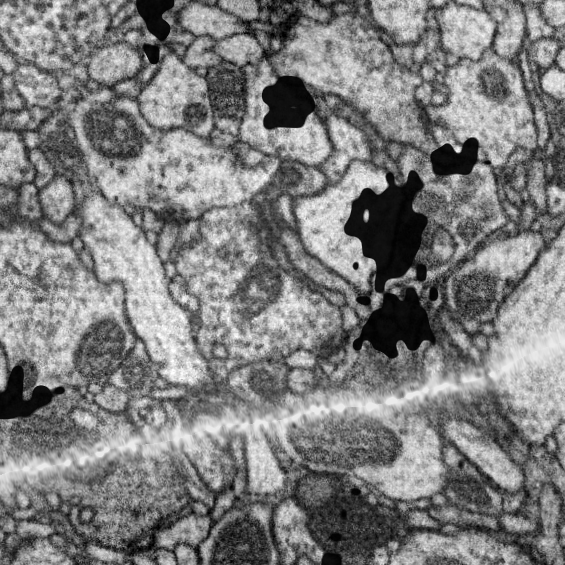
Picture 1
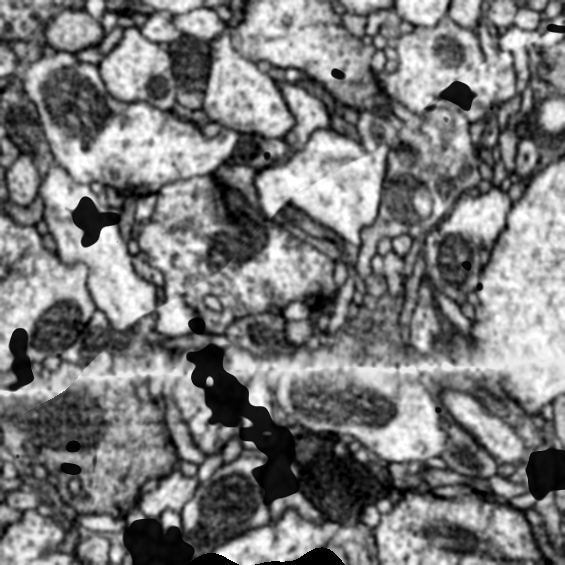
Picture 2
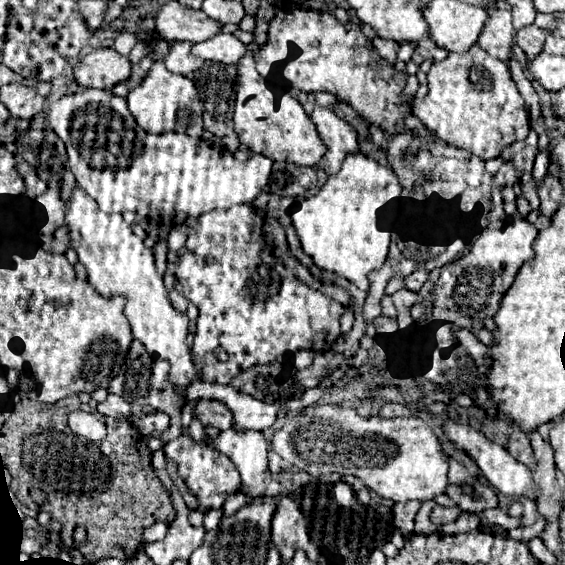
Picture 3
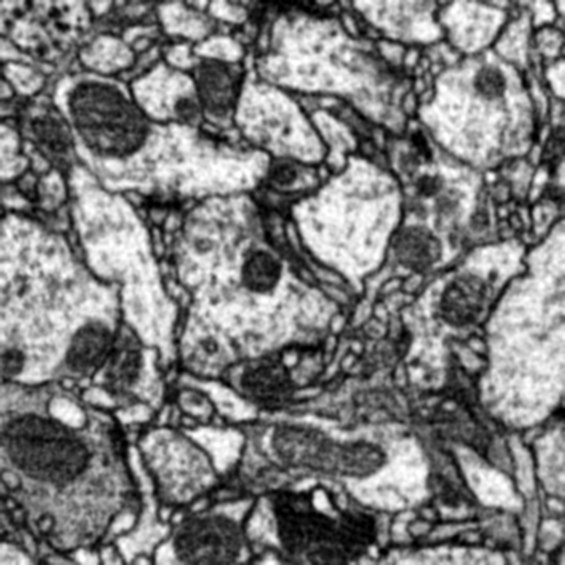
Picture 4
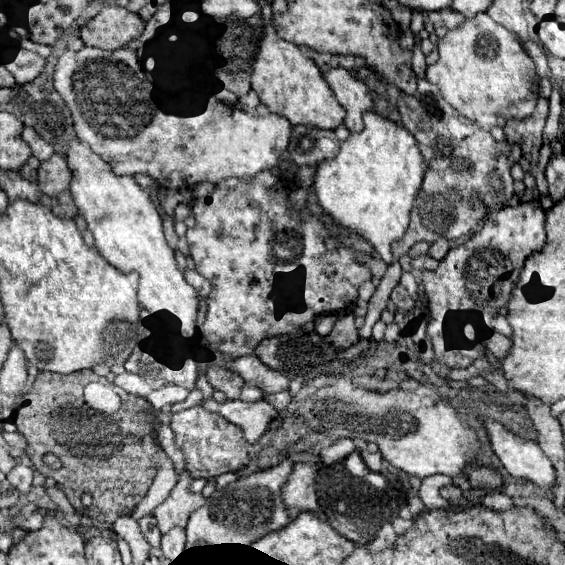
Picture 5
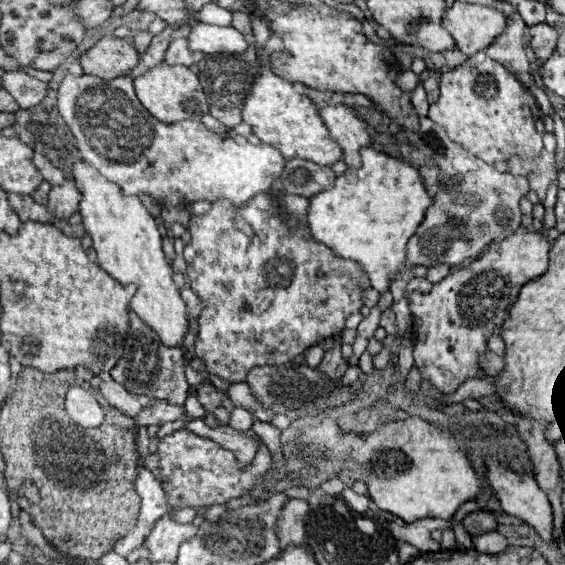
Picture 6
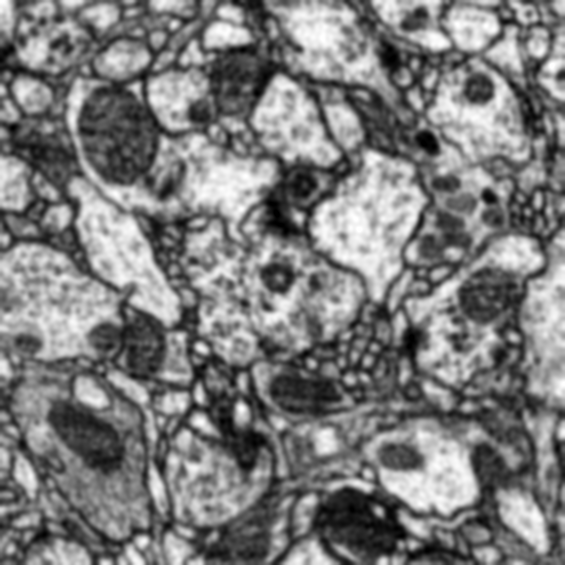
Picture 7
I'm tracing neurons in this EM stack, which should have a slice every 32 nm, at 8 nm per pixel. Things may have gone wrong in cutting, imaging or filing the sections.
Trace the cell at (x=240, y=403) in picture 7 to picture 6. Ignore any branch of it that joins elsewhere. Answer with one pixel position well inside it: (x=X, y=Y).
(x=241, y=420)

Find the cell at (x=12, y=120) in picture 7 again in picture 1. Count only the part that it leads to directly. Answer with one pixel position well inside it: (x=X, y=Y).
(x=12, y=101)

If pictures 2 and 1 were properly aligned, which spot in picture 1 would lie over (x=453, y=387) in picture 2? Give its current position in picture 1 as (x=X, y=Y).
(x=459, y=418)

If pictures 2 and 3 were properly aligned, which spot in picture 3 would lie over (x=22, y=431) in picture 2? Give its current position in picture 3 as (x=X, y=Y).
(x=30, y=479)

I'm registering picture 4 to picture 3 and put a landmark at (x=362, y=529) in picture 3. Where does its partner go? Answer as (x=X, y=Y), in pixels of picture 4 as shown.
(x=337, y=538)

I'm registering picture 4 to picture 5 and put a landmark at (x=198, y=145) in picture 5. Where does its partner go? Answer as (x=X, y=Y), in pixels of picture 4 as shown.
(x=186, y=167)

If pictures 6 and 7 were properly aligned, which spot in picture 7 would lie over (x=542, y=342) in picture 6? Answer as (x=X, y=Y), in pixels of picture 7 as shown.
(x=556, y=331)

